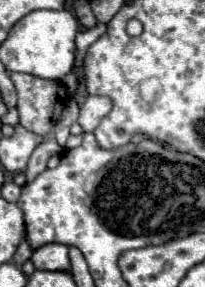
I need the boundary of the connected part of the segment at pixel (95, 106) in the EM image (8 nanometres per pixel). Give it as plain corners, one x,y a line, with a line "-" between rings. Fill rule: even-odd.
88,95
80,107
78,123
82,125
84,131
94,131
98,127
98,123
110,113
110,109
112,109
112,101
108,97

